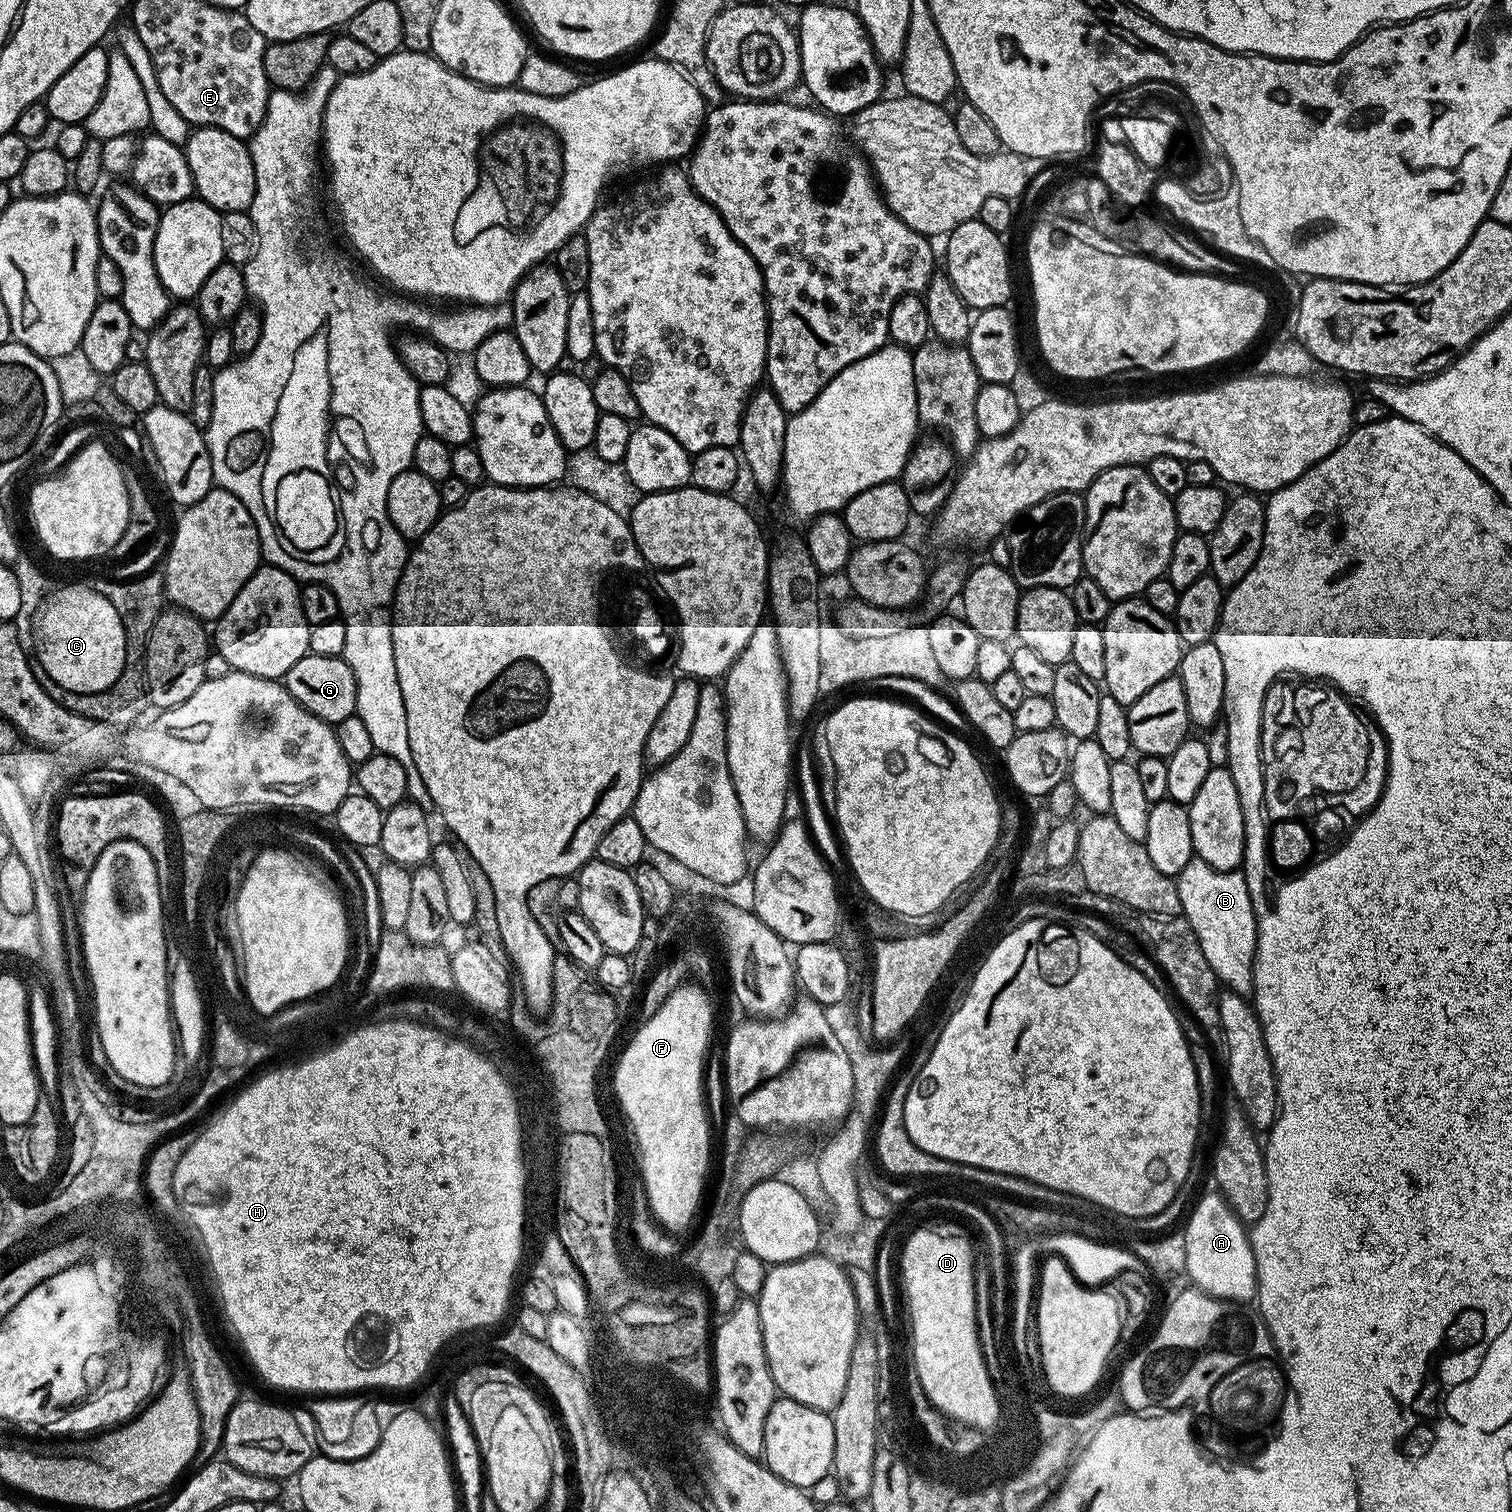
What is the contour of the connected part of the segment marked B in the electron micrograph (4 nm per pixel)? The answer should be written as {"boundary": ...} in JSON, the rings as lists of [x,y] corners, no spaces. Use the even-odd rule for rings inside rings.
{"boundary":[[[1194,856],[1175,877],[1181,913],[1199,939],[1202,952],[1219,983],[1229,991],[1247,997],[1253,988],[1253,962],[1256,958],[1257,920],[1249,886],[1243,871],[1218,871]]]}

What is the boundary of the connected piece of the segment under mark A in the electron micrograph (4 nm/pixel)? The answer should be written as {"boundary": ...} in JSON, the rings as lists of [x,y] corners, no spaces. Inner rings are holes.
{"boundary":[[[1212,1190],[1196,1204],[1187,1217],[1188,1225],[1182,1229],[1186,1242],[1186,1266],[1184,1272],[1191,1283],[1208,1296],[1219,1300],[1240,1302],[1252,1295],[1254,1254],[1249,1229],[1232,1213],[1219,1191]]]}

